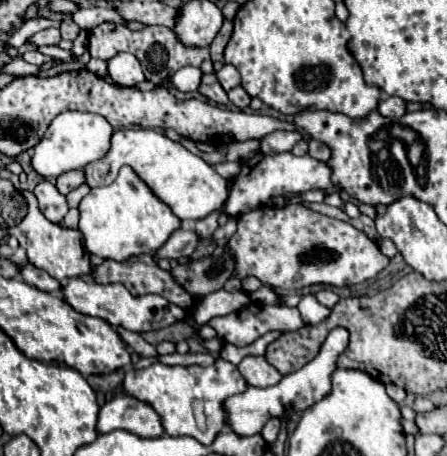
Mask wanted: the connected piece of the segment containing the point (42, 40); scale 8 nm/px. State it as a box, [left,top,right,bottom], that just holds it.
[29,27,61,47]

